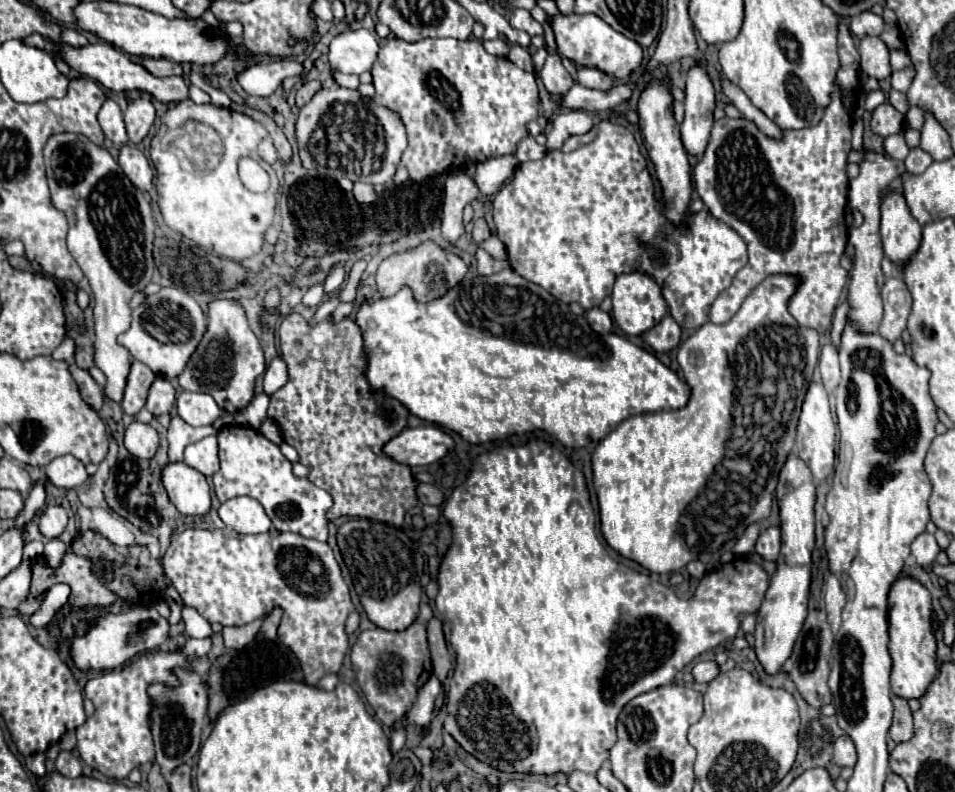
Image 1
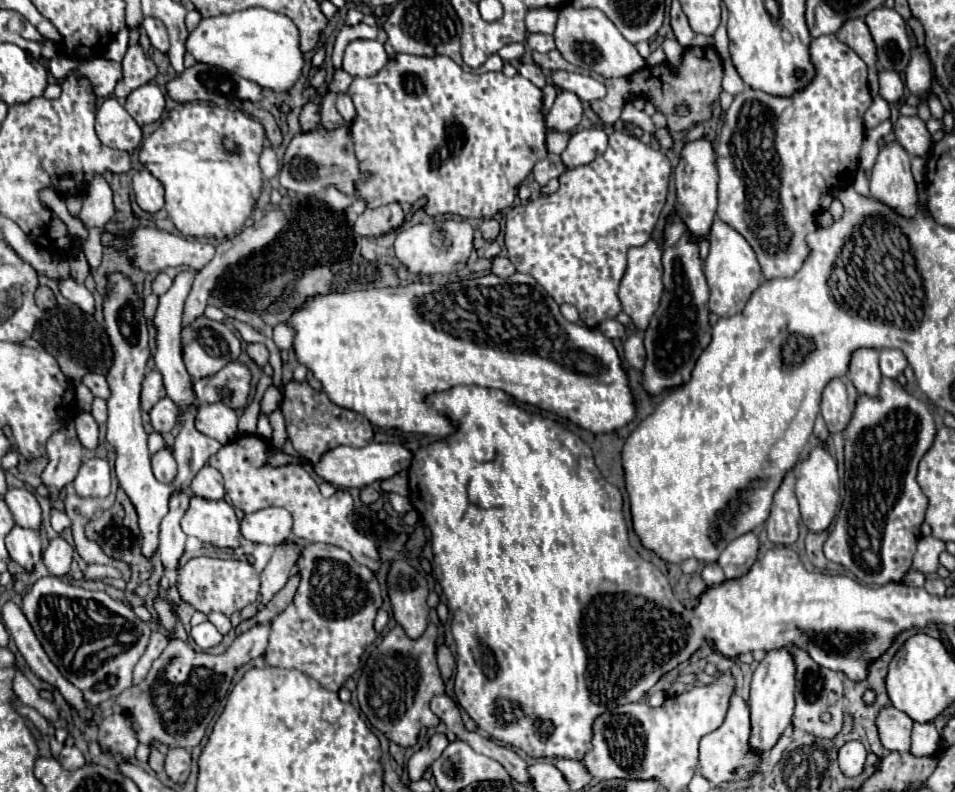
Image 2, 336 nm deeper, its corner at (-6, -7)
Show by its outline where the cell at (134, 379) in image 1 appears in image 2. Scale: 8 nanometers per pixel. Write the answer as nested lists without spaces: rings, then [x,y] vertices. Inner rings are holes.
[[[150,370],[142,382],[142,410],[144,412],[150,412],[150,408],[166,396],[166,390],[164,390],[164,384],[162,384],[162,374],[158,370]]]

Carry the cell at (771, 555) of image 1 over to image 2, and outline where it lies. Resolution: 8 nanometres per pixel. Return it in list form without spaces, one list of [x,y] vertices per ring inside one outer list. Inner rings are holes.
[[[794,470],[786,474],[780,490],[774,496],[772,512],[766,520],[766,532],[768,540],[780,546],[790,546],[798,540],[798,500],[794,494]]]

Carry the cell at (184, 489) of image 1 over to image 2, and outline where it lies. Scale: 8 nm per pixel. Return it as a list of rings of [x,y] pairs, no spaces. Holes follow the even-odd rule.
[[[192,496],[182,518],[182,530],[214,546],[236,548],[240,544],[240,522],[226,500],[208,500]]]

